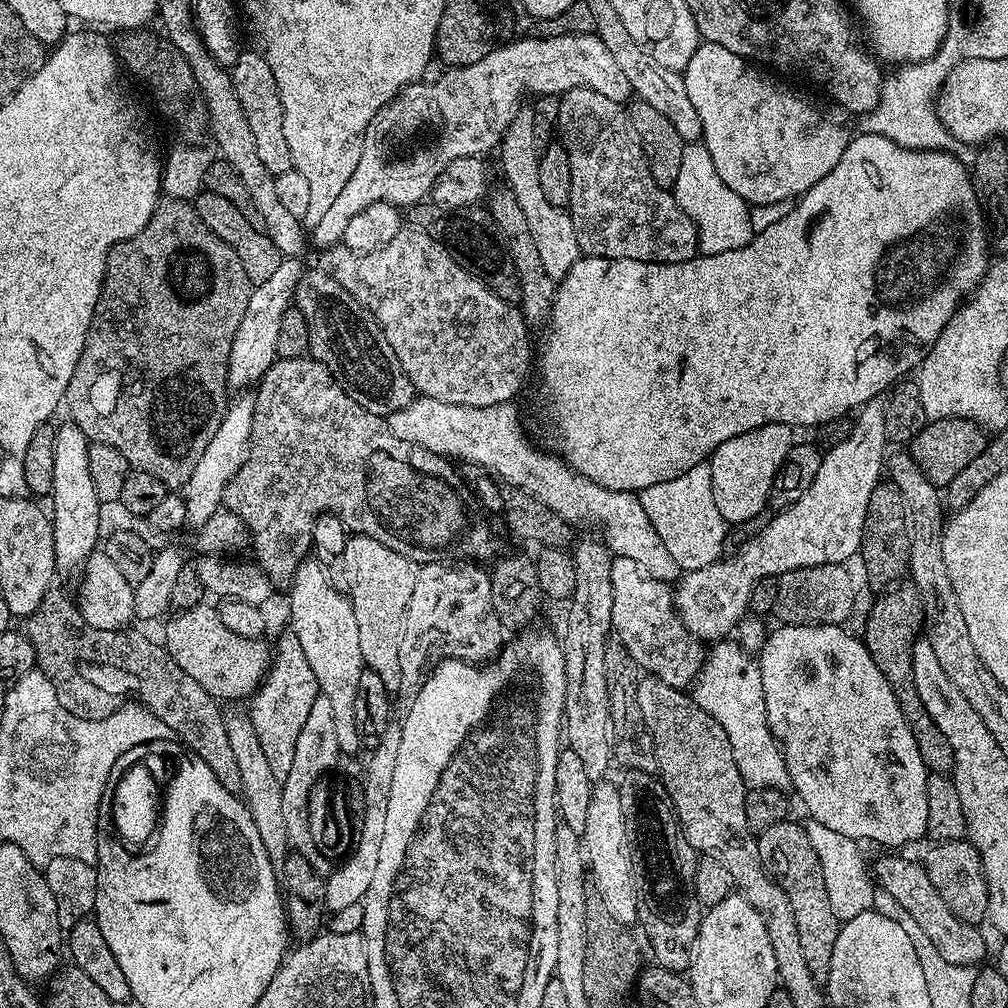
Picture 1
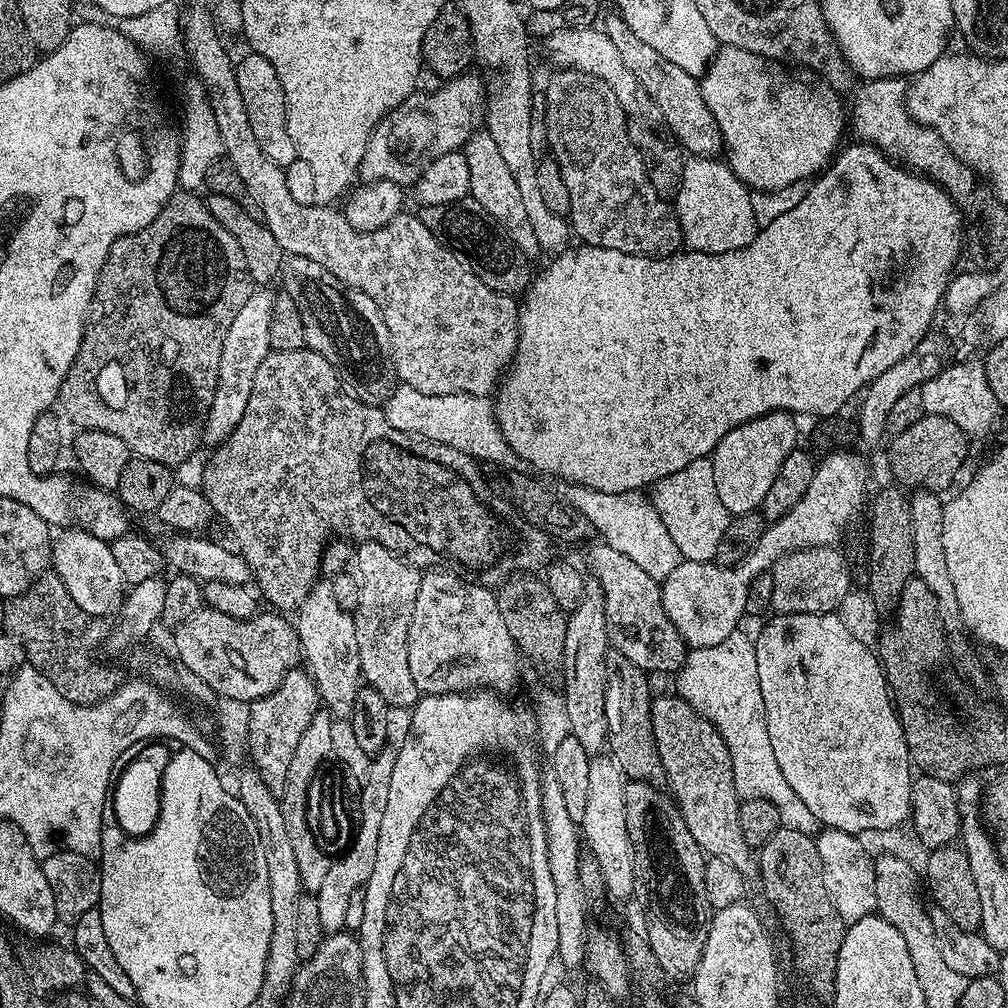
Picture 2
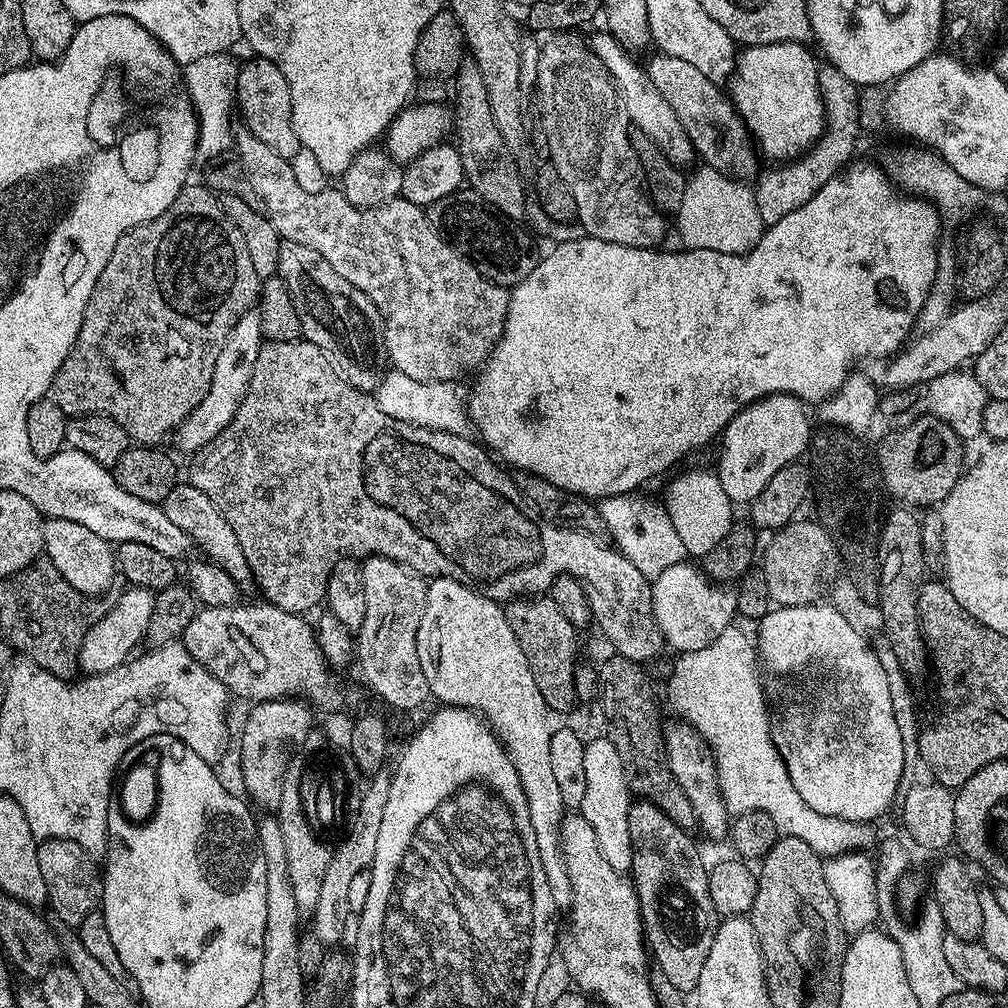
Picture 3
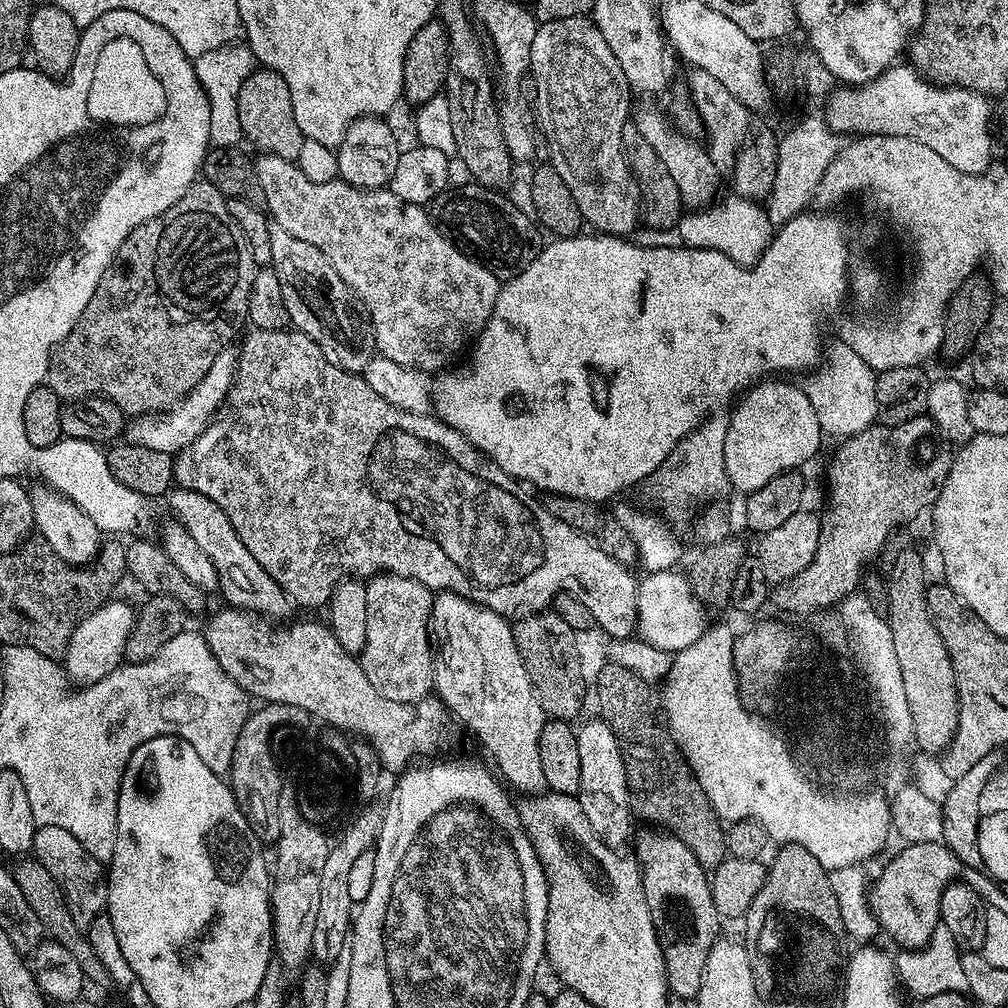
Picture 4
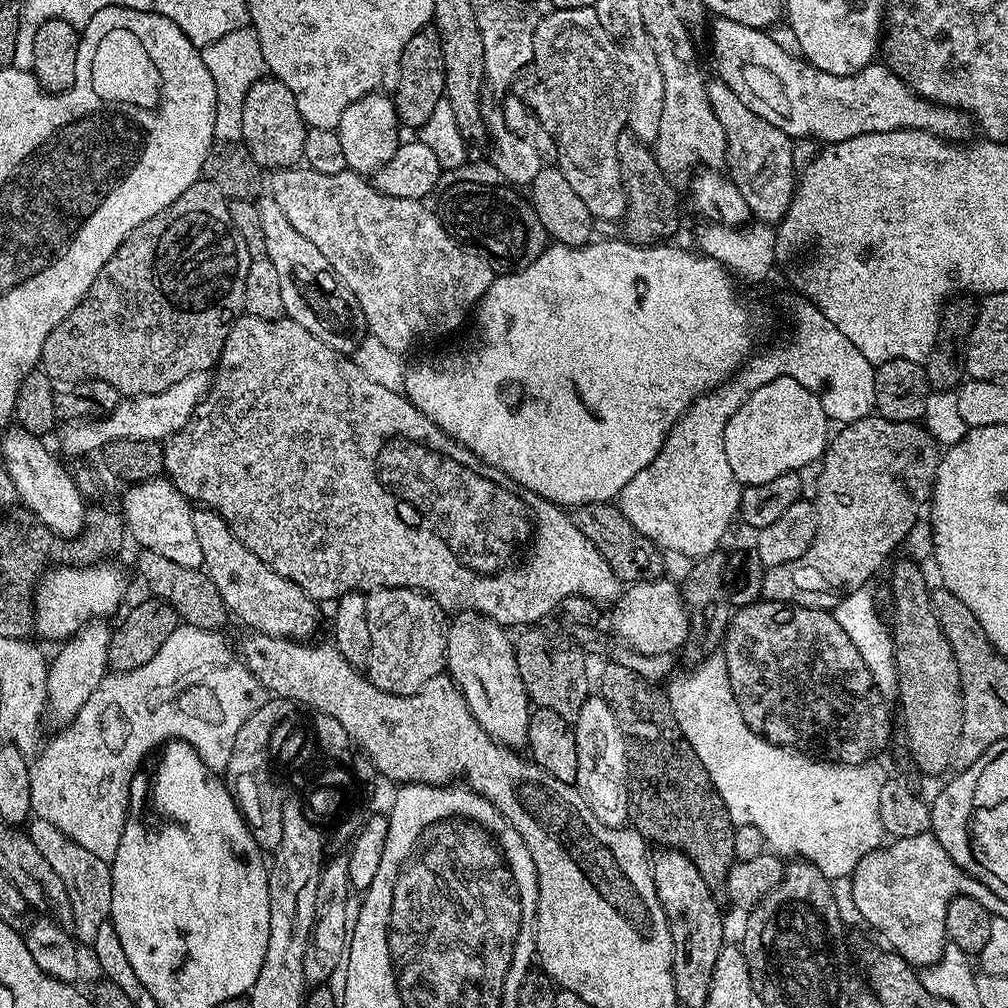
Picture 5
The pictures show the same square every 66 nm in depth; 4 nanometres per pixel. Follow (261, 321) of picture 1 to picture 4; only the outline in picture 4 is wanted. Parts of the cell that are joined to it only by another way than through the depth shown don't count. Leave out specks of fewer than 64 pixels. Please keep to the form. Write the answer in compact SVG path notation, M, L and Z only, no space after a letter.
M235 351L220 352L218 358L214 358L214 366L210 366L210 370L202 378L202 382L198 382L198 386L194 386L194 390L190 390L183 400L165 411L129 419L122 433L123 439L130 444L171 454L181 452L186 446L190 446L194 438L198 438L208 429L209 424L227 401L236 379L237 359Z

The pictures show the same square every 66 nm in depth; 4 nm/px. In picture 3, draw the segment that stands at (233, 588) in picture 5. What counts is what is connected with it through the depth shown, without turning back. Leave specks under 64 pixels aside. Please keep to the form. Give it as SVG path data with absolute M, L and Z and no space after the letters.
M190 482L175 483L164 498L162 511L166 514L166 518L170 518L170 522L174 522L174 526L186 530L186 534L190 534L193 545L197 549L201 548L208 555L205 557L211 563L226 570L226 574L230 574L230 578L234 578L236 584L244 586L247 585L247 581L253 579L250 566L242 554L242 546L238 546L234 538L234 529L230 527L230 522L226 522L218 506L214 506L214 502L210 502L210 498L202 494L202 490L198 490Z

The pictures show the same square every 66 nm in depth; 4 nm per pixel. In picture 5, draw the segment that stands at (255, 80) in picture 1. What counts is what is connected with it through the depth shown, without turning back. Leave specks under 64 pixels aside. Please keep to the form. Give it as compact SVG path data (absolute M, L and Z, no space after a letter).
M261 78L246 90L246 102L242 102L242 134L240 140L248 147L254 162L260 164L264 170L279 170L290 168L301 163L304 155L304 143L308 128L302 114L298 114L298 102L294 102L294 94L284 83L275 78Z

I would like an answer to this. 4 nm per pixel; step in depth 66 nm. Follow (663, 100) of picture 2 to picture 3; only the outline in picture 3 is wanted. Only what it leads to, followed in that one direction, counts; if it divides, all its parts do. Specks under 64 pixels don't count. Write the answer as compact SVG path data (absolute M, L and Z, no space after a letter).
M656 54L652 61L647 61L646 67L650 82L654 82L658 94L670 102L670 110L678 114L678 122L682 122L692 139L692 148L707 167L717 168L733 178L749 178L755 174L758 152L754 141L717 81L690 66L690 62L663 54Z

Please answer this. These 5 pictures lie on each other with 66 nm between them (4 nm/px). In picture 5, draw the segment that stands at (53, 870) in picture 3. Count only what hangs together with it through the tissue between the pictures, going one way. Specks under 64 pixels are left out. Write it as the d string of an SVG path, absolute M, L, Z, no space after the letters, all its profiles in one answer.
M36 818L27 825L26 831L30 842L38 846L42 858L50 862L54 874L62 878L62 886L66 886L66 894L70 894L75 939L81 945L90 946L94 938L98 938L98 929L102 926L102 922L109 920L112 915L112 869L109 861L98 858L98 854L90 854L90 850L82 850L82 846L66 838L66 834L62 834L62 830L54 826L54 822Z

